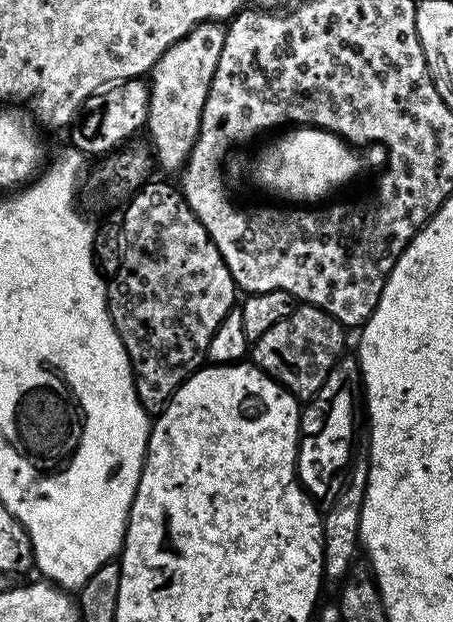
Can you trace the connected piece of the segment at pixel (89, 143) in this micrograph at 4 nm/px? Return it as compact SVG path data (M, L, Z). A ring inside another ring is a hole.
M142 78L125 79L100 91L98 95L90 95L69 131L73 147L87 157L104 157L130 144L138 136L135 134L146 128L150 96L151 88Z

